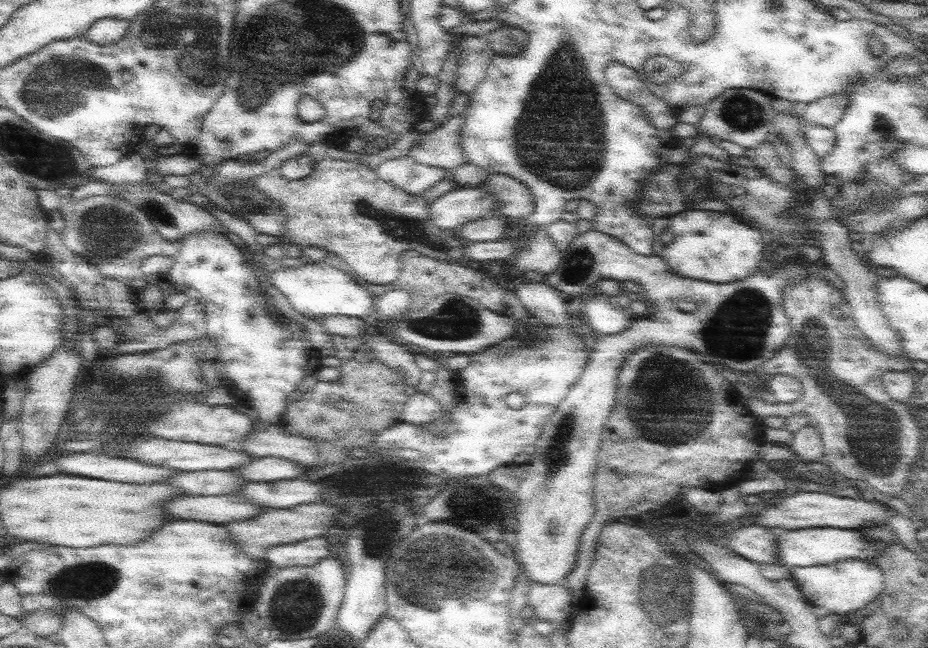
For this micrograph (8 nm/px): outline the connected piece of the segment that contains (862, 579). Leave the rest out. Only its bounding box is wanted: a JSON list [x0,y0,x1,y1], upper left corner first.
[790,559,885,615]

